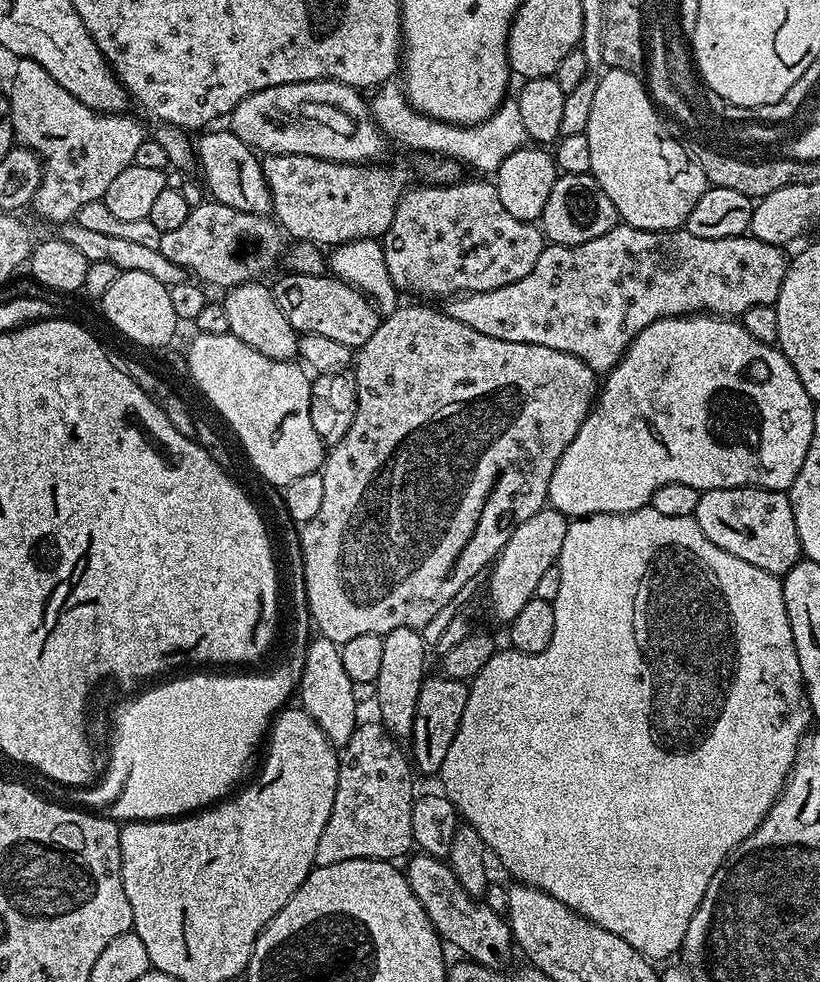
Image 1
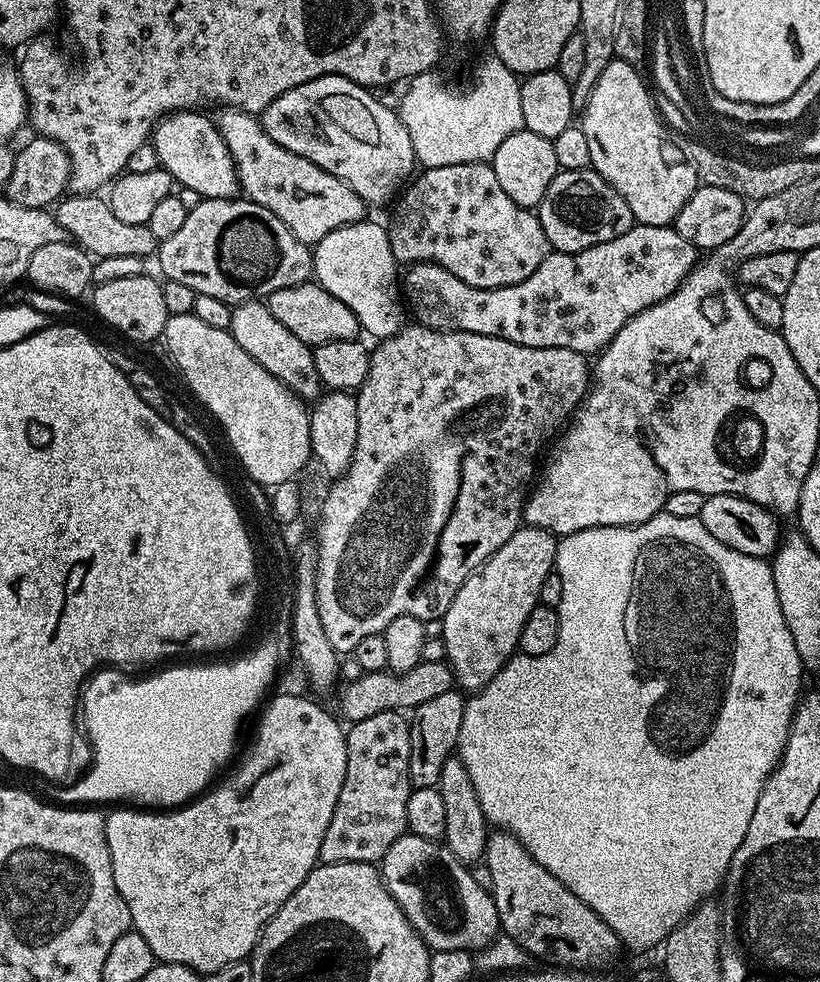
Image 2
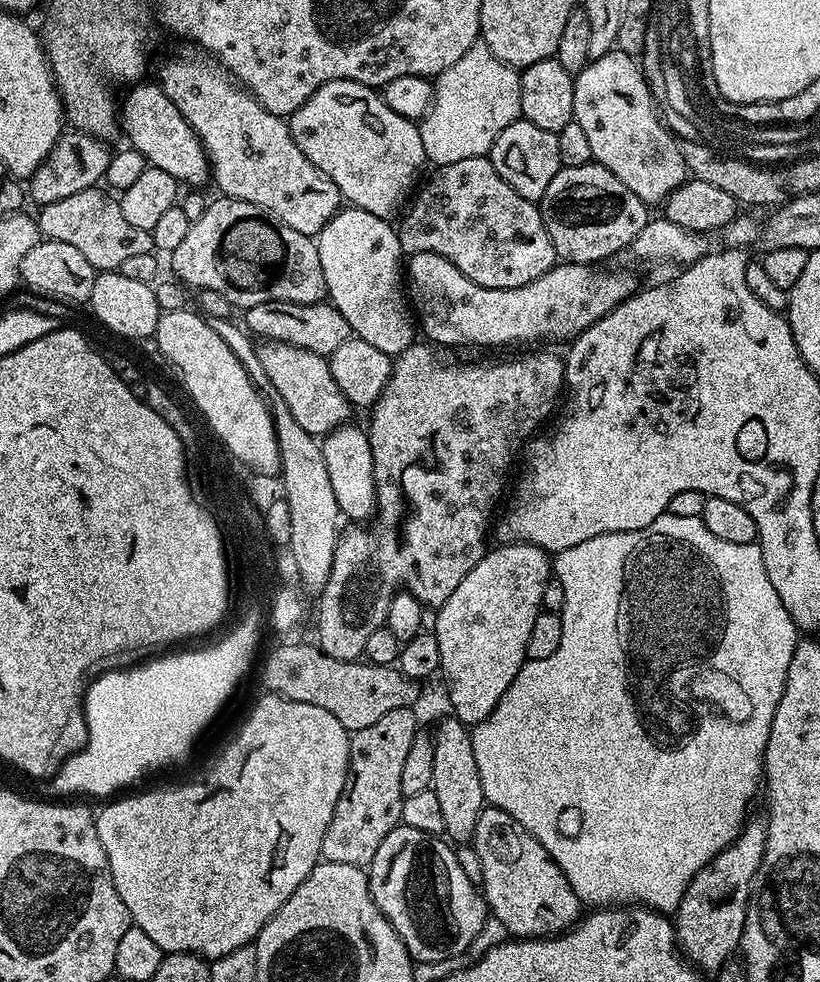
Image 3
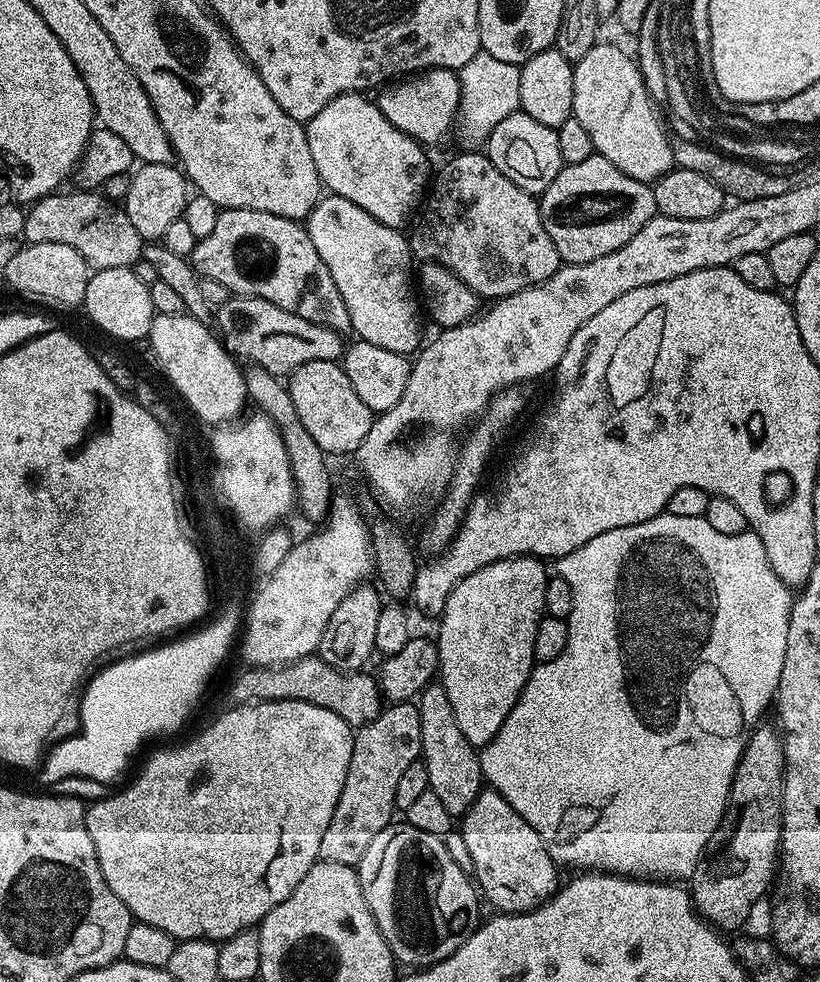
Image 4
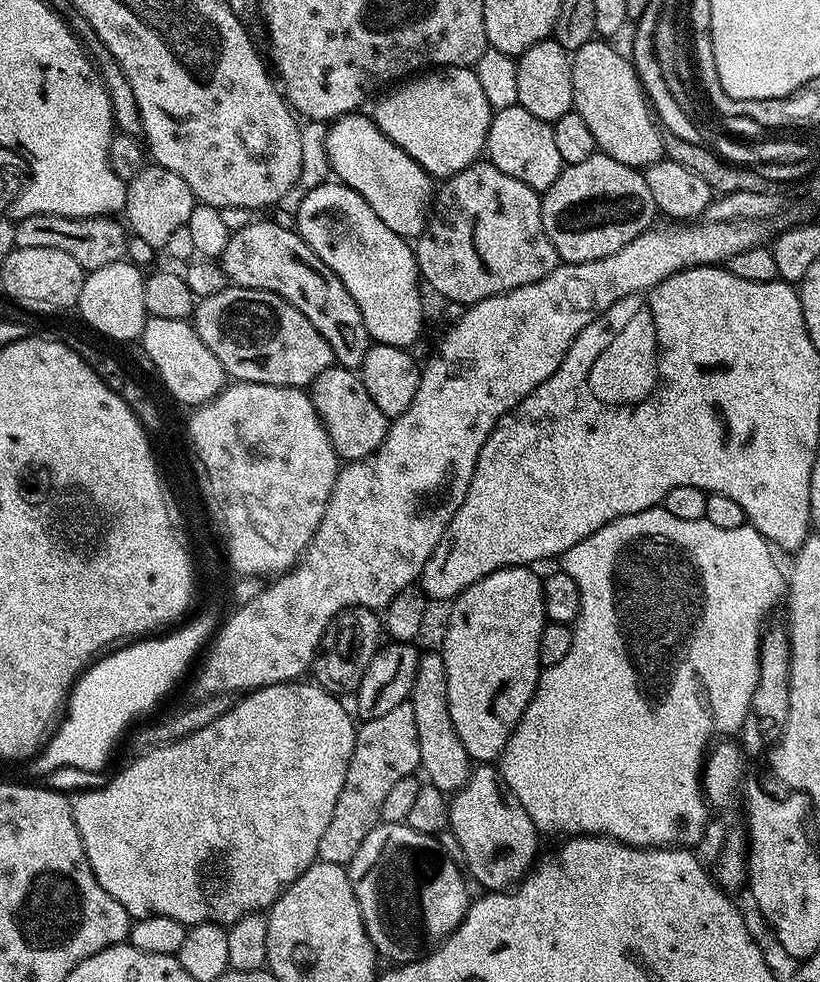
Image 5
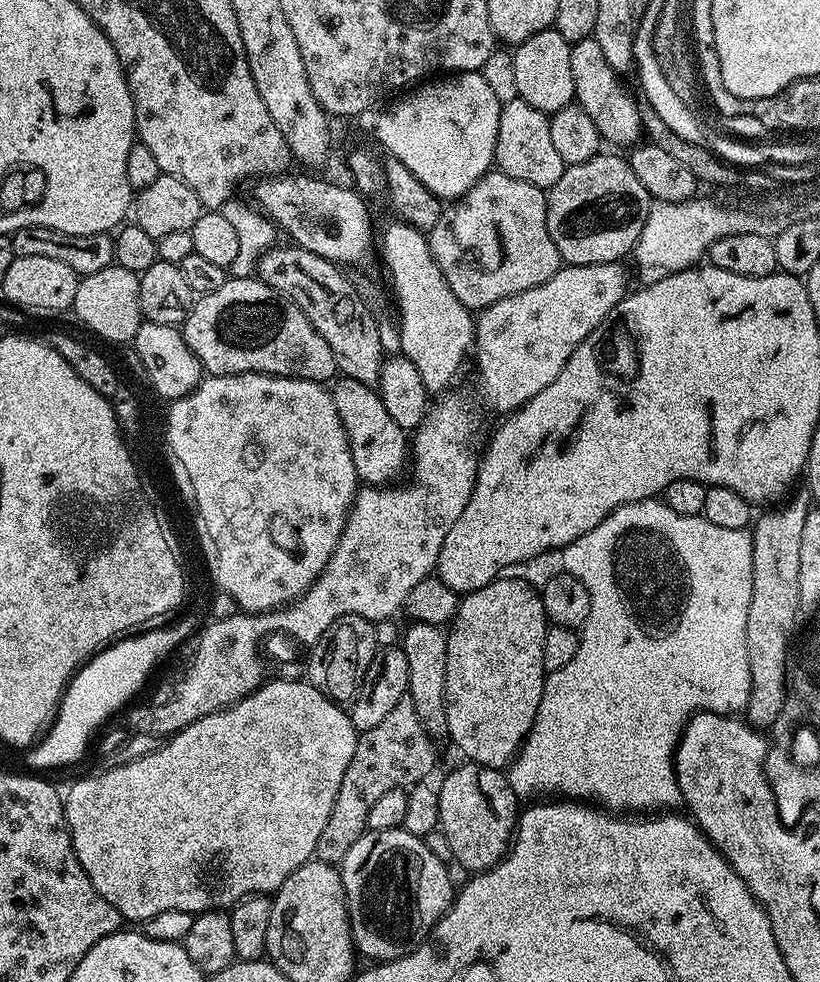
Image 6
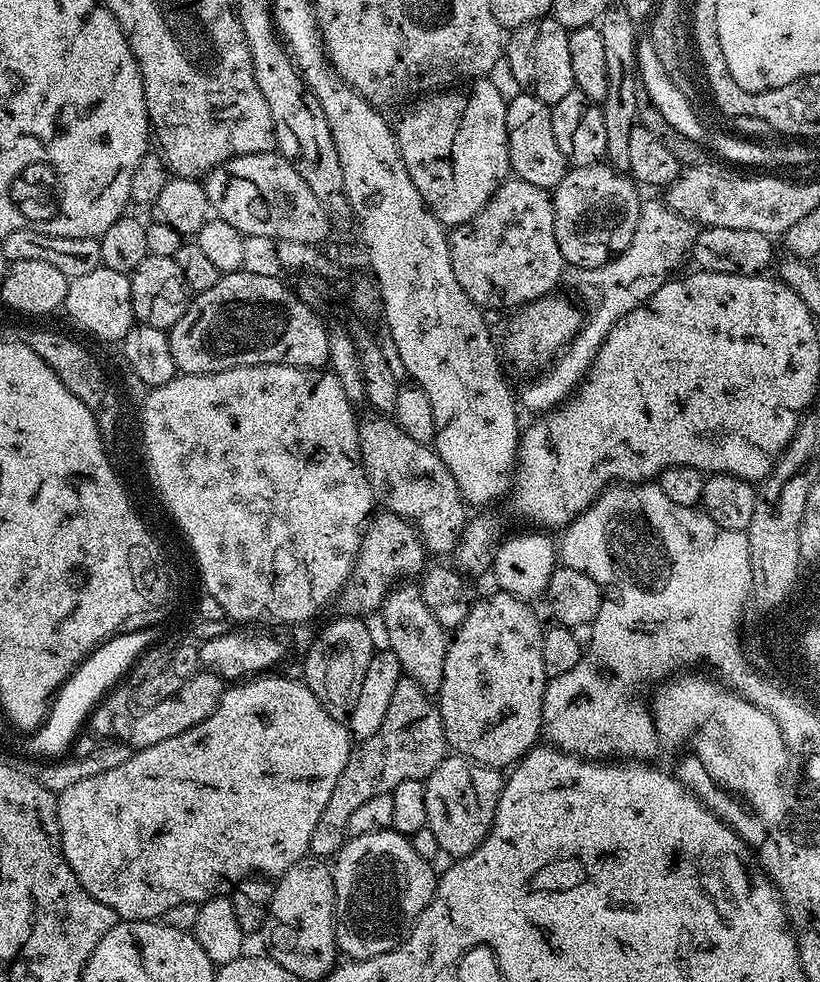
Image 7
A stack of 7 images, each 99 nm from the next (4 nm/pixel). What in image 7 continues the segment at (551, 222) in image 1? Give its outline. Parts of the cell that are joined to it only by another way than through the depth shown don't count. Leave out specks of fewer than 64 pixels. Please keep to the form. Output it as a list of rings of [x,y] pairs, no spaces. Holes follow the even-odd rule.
[[[606,162],[591,164],[590,166],[582,166],[581,168],[569,167],[568,173],[562,178],[562,182],[558,182],[558,186],[552,192],[552,205],[554,206],[554,234],[558,238],[558,250],[562,250],[562,258],[565,265],[577,268],[597,268],[606,263],[607,260],[613,260],[622,250],[626,250],[626,246],[630,246],[630,238],[634,238],[634,226],[638,226],[638,218],[640,217],[640,206],[642,203],[641,189],[625,173],[616,172]]]

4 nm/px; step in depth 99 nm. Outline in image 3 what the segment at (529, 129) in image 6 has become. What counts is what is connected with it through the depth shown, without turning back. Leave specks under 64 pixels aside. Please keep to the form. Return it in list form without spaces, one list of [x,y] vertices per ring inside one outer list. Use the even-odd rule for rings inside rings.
[[[526,119],[515,120],[494,142],[490,153],[490,159],[494,170],[522,194],[522,198],[533,202],[539,202],[546,194],[546,186],[554,182],[554,178],[560,173],[561,163],[558,158],[558,138],[555,132],[541,130],[534,126],[534,122]]]

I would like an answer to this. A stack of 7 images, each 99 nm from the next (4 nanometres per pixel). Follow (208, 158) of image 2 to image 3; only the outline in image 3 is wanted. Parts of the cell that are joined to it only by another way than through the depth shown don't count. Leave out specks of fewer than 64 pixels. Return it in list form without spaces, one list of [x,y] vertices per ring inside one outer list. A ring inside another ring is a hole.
[[[137,82],[127,89],[122,96],[122,103],[118,108],[118,120],[122,125],[122,132],[128,135],[127,143],[136,148],[147,163],[158,170],[166,170],[170,178],[174,178],[184,186],[204,186],[210,180],[208,156],[204,153],[204,144],[182,118],[178,106],[166,98],[159,83]]]

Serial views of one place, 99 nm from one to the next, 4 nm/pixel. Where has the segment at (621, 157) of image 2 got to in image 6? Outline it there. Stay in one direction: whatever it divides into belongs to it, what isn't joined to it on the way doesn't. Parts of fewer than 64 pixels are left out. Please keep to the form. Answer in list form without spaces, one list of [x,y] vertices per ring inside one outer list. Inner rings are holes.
[[[595,38],[579,40],[577,44],[572,45],[570,70],[574,74],[575,103],[580,104],[582,110],[590,114],[590,118],[594,118],[594,126],[598,126],[601,141],[635,145],[641,139],[642,129],[633,93],[628,93],[620,85],[621,77],[610,66],[610,62],[606,62],[602,46],[598,46]]]

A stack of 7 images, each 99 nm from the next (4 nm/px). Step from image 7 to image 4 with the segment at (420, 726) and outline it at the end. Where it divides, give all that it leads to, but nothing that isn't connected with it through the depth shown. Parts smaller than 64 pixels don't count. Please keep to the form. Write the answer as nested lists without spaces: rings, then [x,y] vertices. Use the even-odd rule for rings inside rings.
[[[412,702],[389,703],[380,711],[378,718],[355,729],[346,782],[342,786],[338,806],[334,806],[334,818],[330,818],[326,834],[322,834],[320,859],[359,865],[370,842],[374,842],[375,836],[382,834],[382,830],[386,830],[386,826],[393,823],[392,812],[397,811],[394,790],[402,778],[402,770],[421,759],[421,738],[418,710]]]

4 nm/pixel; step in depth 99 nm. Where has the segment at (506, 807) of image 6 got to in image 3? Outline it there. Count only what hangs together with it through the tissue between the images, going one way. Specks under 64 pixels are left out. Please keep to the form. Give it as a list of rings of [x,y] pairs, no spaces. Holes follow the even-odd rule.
[[[485,806],[478,818],[478,826],[474,830],[470,841],[471,847],[476,849],[478,858],[482,858],[482,895],[487,911],[496,915],[500,924],[509,928],[511,935],[516,938],[543,938],[563,934],[581,919],[582,901],[570,886],[570,882],[558,865],[550,858],[550,854],[506,810],[498,810]]]

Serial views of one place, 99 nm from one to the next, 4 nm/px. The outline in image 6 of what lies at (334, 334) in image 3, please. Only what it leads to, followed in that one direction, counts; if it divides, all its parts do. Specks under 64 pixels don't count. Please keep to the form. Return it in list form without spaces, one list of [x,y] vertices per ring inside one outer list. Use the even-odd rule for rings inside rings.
[[[229,278],[220,289],[214,290],[214,294],[199,297],[188,311],[182,331],[186,346],[190,346],[190,350],[198,358],[201,369],[213,376],[261,372],[267,376],[293,376],[299,380],[328,382],[338,372],[330,342],[326,342],[326,338],[322,338],[322,334],[314,330],[310,318],[306,318],[306,314],[302,314],[302,310],[298,310],[298,306],[290,298],[266,286],[259,278]]]

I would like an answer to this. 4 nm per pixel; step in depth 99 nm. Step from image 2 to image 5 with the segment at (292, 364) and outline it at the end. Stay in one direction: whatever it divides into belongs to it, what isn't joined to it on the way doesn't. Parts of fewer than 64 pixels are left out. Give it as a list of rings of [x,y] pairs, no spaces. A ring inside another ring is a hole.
[[[333,366],[322,370],[322,374],[318,374],[310,385],[310,395],[314,410],[324,423],[326,434],[332,439],[341,461],[364,460],[380,449],[388,433],[389,417],[374,406],[374,398],[370,398],[366,386],[353,369]]]

